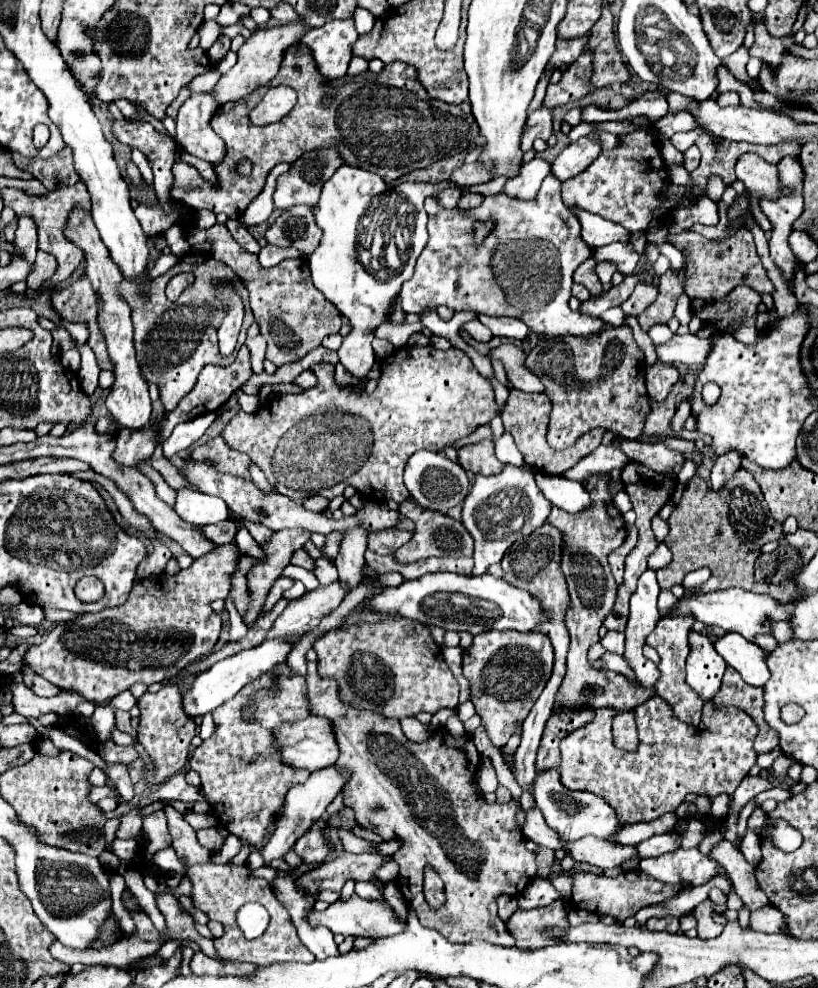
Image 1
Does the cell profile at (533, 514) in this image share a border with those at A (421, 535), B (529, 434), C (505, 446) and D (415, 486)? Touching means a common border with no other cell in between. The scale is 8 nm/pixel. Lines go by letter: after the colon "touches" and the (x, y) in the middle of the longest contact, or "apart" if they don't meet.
A: touches (470, 536)
B: touches (531, 465)
C: touches (514, 464)
D: touches (469, 490)

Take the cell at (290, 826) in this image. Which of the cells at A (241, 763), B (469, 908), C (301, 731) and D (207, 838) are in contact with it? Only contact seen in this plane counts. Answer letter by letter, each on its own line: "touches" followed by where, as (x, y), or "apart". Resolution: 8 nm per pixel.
A: touches (293, 786)
B: touches (348, 770)
C: touches (324, 767)
D: apart

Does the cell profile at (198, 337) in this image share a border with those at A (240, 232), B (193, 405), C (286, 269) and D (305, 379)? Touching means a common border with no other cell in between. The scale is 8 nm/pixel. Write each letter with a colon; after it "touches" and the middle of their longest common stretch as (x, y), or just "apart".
A: apart
B: touches (196, 381)
C: touches (221, 261)
D: apart

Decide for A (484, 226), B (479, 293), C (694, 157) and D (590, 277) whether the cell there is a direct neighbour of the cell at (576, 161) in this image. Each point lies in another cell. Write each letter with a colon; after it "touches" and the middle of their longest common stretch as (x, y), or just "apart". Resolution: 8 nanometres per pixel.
A: apart
B: touches (556, 177)
C: apart
D: apart

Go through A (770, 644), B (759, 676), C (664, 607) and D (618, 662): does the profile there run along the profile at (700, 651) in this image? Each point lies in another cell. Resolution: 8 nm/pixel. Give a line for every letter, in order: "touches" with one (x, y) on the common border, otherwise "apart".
A: apart
B: touches (719, 653)
C: apart
D: apart

